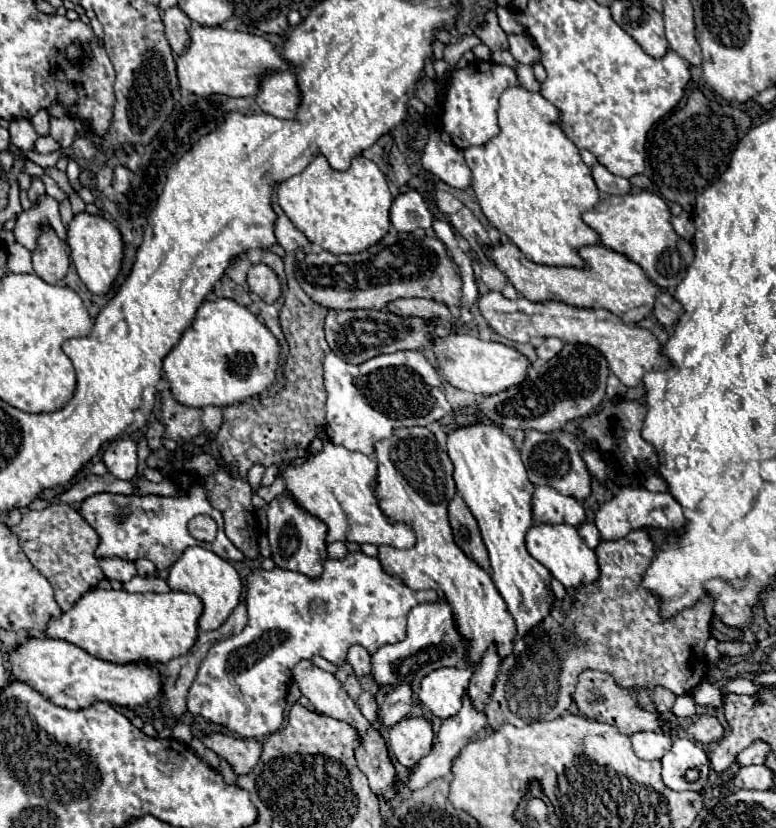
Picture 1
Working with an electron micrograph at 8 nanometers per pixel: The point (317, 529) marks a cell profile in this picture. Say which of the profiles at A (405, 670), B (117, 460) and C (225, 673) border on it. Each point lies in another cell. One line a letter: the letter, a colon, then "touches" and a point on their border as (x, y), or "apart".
A: apart
B: apart
C: touches (302, 573)

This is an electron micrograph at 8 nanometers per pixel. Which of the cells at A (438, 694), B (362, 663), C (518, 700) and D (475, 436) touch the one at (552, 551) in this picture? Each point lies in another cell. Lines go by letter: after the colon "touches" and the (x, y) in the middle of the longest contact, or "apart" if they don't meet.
A: apart
B: apart
C: touches (593, 580)
D: touches (533, 556)

